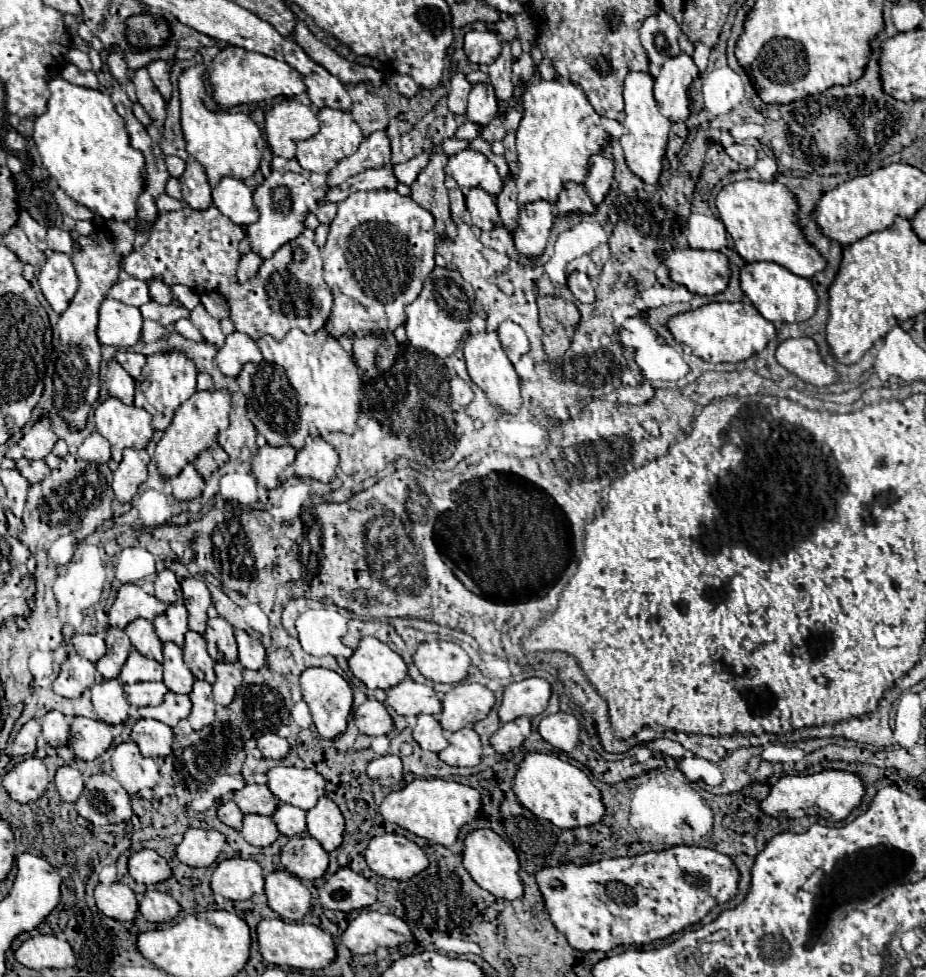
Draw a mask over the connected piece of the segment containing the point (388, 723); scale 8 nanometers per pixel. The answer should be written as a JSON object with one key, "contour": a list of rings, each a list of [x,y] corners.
{"contour":[[[366,699],[354,713],[356,727],[364,735],[388,735],[394,729],[394,721],[386,707],[376,699]]]}

